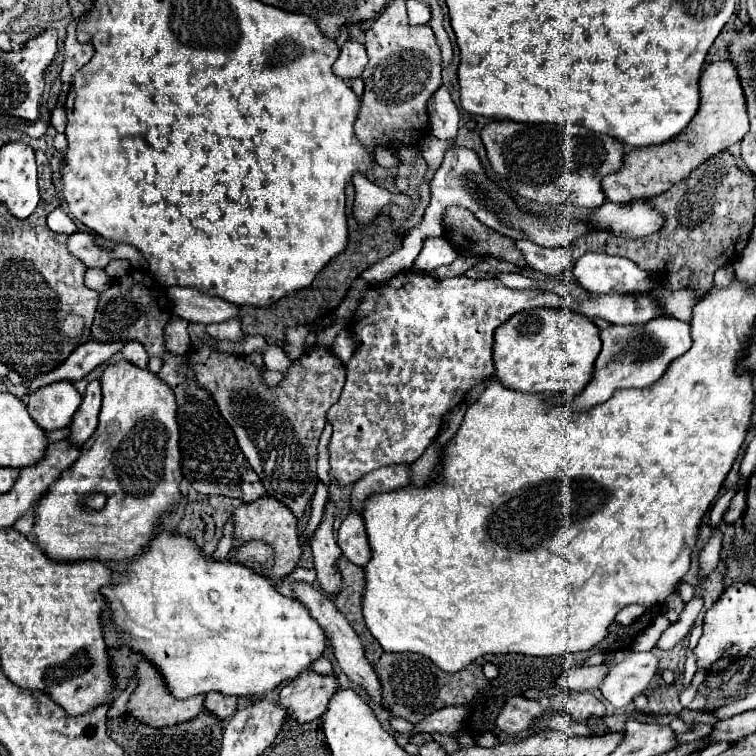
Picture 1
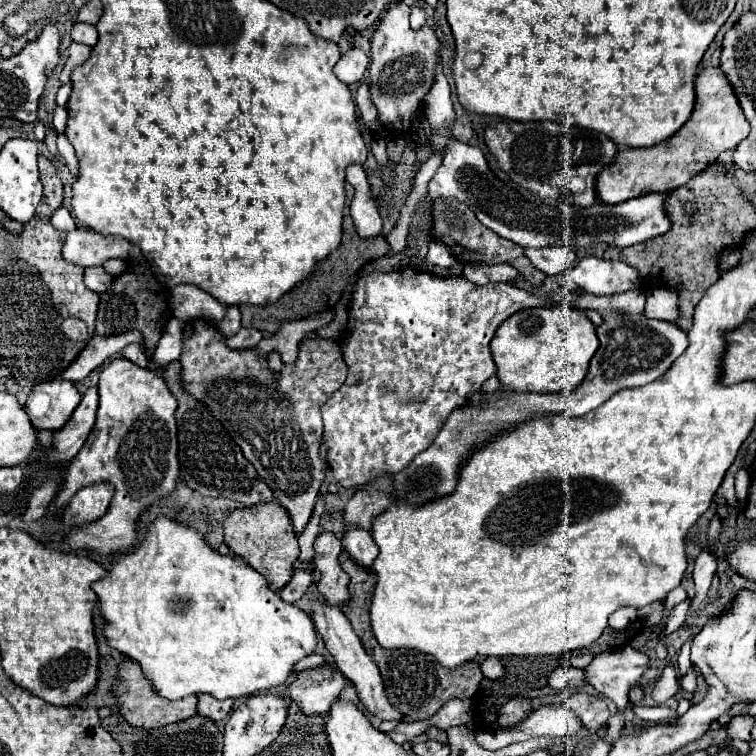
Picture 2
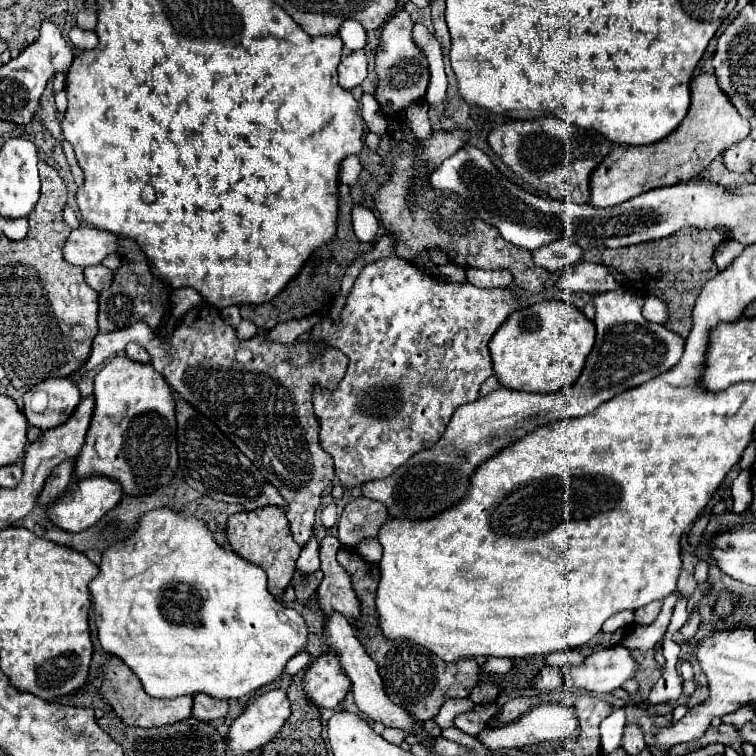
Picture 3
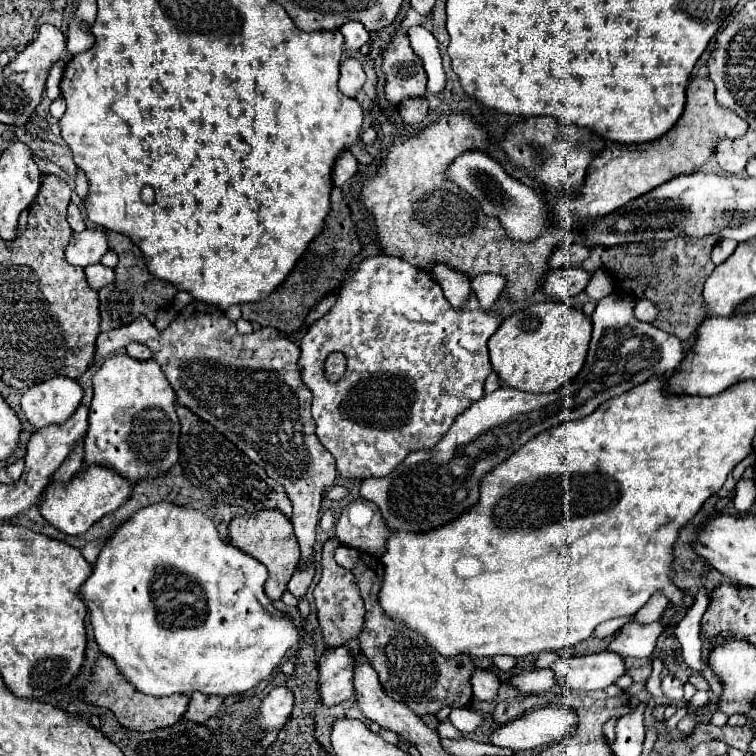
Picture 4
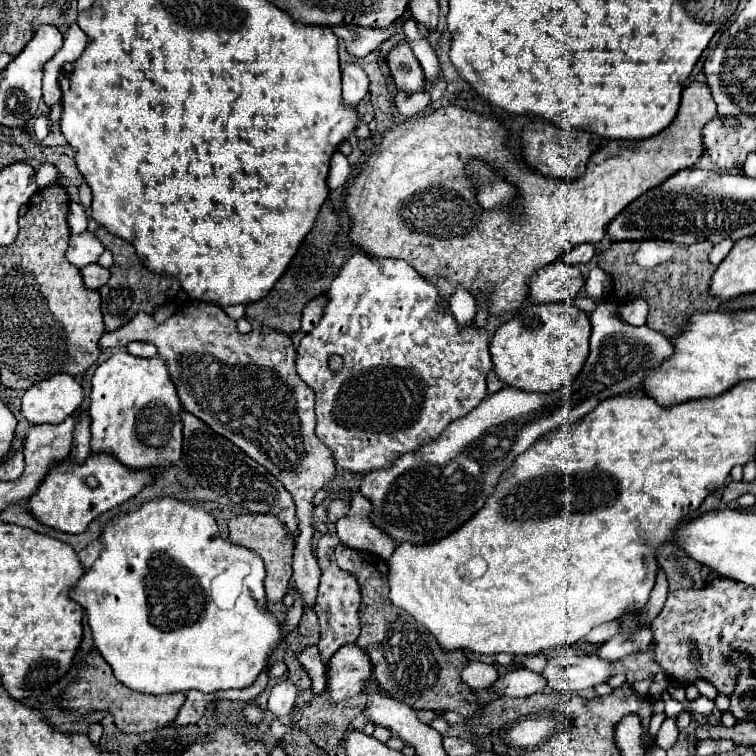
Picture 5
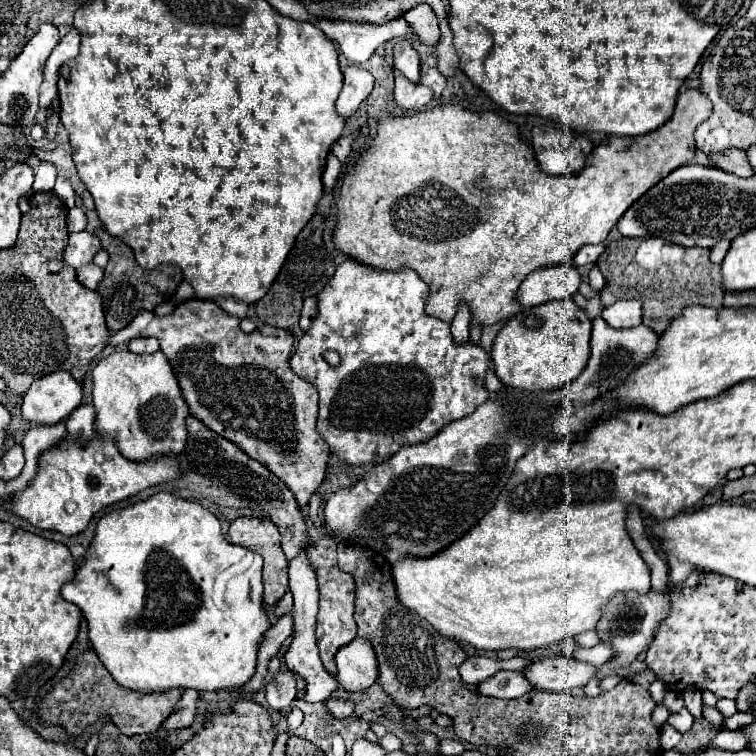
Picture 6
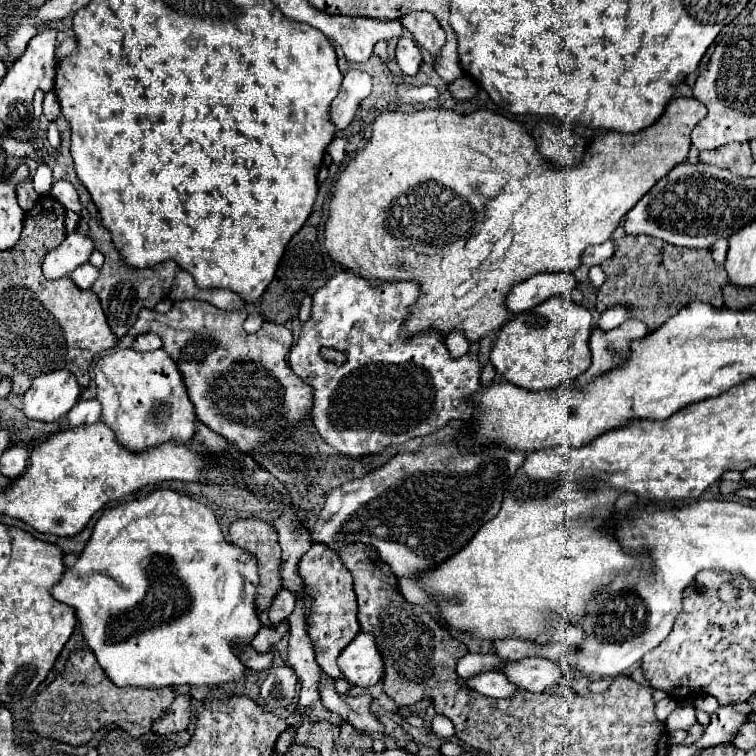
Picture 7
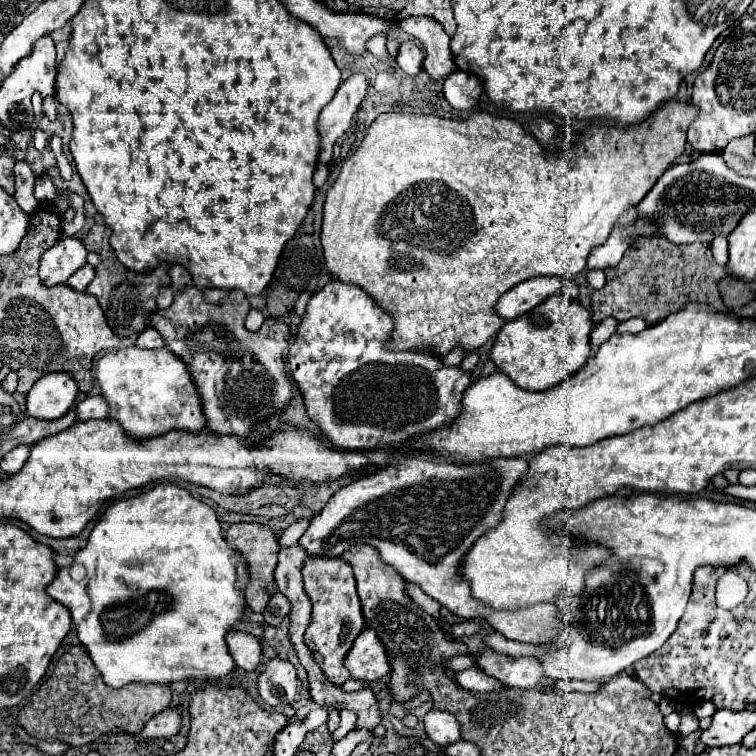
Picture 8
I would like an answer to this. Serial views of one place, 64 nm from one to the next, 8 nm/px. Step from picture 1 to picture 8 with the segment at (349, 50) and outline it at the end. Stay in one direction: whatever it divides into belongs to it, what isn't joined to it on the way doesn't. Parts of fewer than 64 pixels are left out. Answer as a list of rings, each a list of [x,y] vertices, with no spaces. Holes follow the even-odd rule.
[[[352,74],[348,80],[344,80],[334,94],[332,102],[324,106],[318,120],[318,134],[320,134],[320,156],[318,162],[330,164],[332,160],[332,148],[336,140],[348,130],[352,116],[356,114],[360,102],[364,100],[368,90],[368,82],[364,74]]]

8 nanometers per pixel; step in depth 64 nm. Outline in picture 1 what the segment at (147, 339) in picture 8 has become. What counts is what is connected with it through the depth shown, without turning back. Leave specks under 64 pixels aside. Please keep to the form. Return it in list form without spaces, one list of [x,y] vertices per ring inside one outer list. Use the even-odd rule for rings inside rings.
[[[128,342],[128,344],[122,348],[122,356],[128,358],[132,364],[136,364],[136,366],[140,366],[140,368],[146,368],[146,366],[148,366],[148,358],[150,358],[140,342]]]

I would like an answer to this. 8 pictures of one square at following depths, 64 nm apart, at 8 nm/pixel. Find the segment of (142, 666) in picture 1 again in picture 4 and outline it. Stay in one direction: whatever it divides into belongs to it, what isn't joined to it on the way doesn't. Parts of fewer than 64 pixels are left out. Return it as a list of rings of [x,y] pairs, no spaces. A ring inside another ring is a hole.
[[[100,656],[92,668],[90,674],[90,682],[82,688],[84,692],[84,700],[92,706],[102,706],[108,708],[116,714],[116,720],[130,730],[138,730],[138,732],[150,732],[150,730],[158,730],[164,726],[172,726],[174,722],[178,722],[186,708],[188,708],[188,696],[186,694],[176,694],[176,696],[164,696],[164,698],[156,698],[156,696],[146,696],[142,692],[136,692],[136,688],[132,688],[132,684],[128,684],[120,672],[116,672],[116,666],[112,664],[112,660],[108,656]]]

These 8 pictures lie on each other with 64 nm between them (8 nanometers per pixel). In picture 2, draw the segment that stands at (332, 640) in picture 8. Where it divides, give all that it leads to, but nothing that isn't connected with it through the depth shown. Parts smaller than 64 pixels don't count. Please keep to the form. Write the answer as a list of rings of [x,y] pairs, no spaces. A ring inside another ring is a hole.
[[[324,532],[316,538],[316,568],[320,570],[322,578],[318,582],[318,592],[324,600],[332,606],[342,606],[350,602],[348,594],[348,574],[338,564],[338,554],[342,552],[340,540],[332,532]]]

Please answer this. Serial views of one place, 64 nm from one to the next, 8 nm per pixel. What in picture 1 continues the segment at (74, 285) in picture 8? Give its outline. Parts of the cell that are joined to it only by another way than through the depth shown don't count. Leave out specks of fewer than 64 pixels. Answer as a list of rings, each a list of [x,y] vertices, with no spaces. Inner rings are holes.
[[[88,268],[84,278],[86,278],[86,286],[90,290],[96,290],[96,292],[104,292],[112,284],[112,278],[104,270],[100,270],[100,268]]]

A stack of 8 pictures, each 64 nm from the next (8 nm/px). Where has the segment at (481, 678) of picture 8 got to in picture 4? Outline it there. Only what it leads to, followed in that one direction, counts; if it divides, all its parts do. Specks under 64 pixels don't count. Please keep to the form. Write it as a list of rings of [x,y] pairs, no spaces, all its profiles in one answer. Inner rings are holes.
[[[544,668],[544,670],[530,670],[530,672],[520,672],[516,676],[512,676],[508,680],[508,684],[522,692],[522,694],[540,694],[540,692],[546,692],[550,690],[556,680],[552,676],[552,670]]]

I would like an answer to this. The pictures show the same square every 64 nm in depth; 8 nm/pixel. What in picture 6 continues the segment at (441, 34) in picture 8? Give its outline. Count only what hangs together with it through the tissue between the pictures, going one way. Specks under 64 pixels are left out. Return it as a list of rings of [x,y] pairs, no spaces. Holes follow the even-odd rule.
[[[416,6],[416,8],[408,10],[402,18],[418,34],[422,44],[434,46],[440,42],[440,28],[438,28],[434,12],[428,6]]]

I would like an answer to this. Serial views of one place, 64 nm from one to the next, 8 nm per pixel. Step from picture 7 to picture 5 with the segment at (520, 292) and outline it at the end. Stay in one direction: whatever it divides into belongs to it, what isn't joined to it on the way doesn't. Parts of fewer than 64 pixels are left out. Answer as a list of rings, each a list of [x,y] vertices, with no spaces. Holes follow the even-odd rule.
[[[562,260],[542,266],[528,280],[528,300],[534,304],[542,302],[572,302],[580,288],[584,286],[584,278],[580,270]]]

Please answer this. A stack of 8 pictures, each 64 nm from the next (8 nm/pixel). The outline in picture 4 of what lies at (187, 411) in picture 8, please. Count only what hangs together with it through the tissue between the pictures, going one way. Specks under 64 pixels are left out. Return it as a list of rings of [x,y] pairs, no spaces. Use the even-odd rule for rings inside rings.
[[[114,354],[104,360],[92,378],[94,398],[90,404],[86,432],[86,466],[106,464],[132,482],[168,472],[180,456],[180,422],[176,416],[176,394],[162,368],[154,360],[134,360]]]

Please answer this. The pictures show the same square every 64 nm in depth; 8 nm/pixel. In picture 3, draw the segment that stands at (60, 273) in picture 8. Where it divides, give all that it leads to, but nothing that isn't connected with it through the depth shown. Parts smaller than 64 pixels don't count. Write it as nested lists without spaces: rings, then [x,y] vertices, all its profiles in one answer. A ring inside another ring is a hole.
[[[82,226],[72,230],[64,246],[64,260],[74,266],[94,266],[100,264],[108,254],[116,252],[116,236],[106,230],[96,230],[92,226]]]

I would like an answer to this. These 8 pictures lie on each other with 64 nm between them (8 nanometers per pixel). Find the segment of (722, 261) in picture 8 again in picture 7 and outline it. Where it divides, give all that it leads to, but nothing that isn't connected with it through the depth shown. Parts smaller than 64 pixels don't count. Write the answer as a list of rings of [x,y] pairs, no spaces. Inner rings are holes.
[[[720,238],[711,248],[711,255],[718,265],[723,265],[728,252],[728,239]]]

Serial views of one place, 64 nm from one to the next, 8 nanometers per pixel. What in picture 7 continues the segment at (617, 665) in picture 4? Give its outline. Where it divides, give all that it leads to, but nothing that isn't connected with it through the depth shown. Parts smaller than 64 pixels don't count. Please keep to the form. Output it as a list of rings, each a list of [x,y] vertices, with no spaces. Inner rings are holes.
[[[546,658],[506,660],[498,670],[508,678],[508,682],[528,692],[544,692],[546,688],[554,688],[562,682],[560,668],[556,668],[556,662]]]

